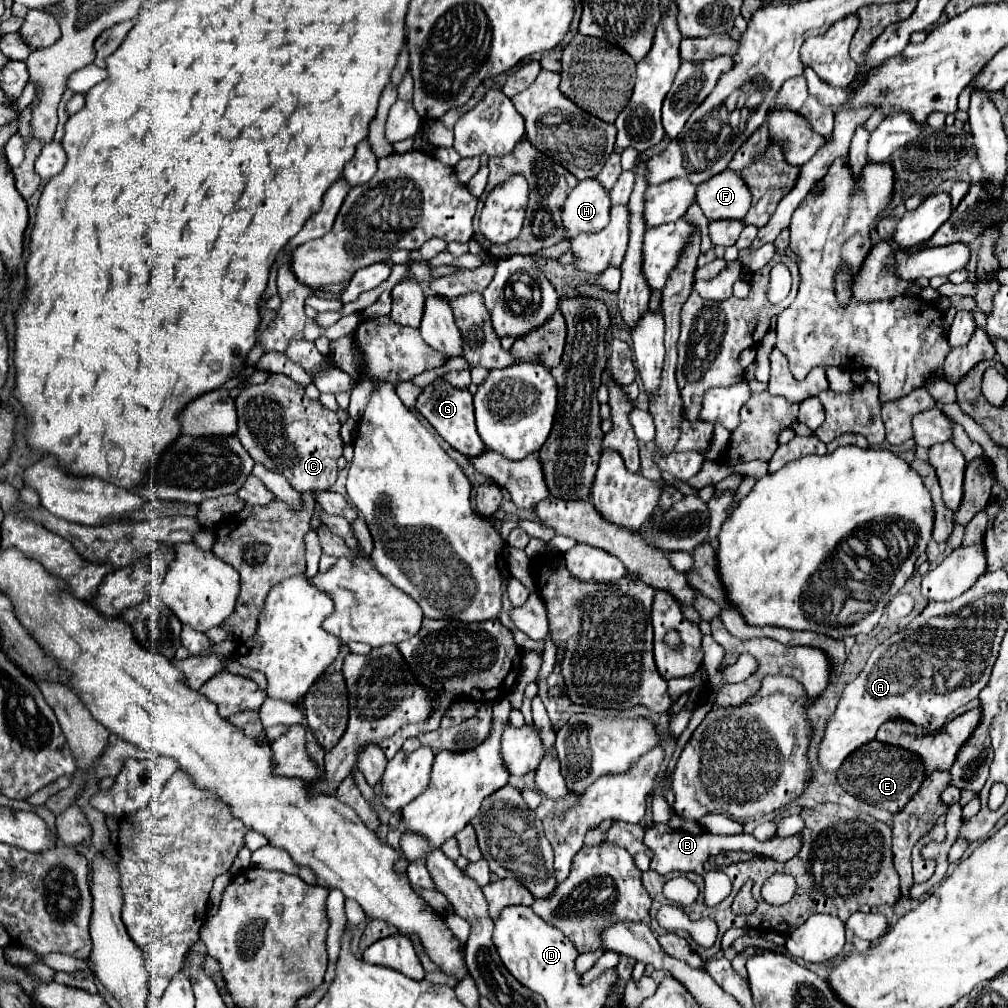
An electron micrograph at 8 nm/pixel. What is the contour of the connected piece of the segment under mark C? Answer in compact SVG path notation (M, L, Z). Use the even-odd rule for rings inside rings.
M270 375L266 383L244 387L236 399L238 439L256 463L284 475L290 485L304 491L326 491L336 481L336 461L342 457L338 415L308 399L304 389L286 375Z

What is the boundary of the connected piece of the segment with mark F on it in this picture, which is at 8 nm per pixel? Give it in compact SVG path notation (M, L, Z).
M730 169L698 185L696 203L708 221L744 219L750 209L750 191L742 177Z

